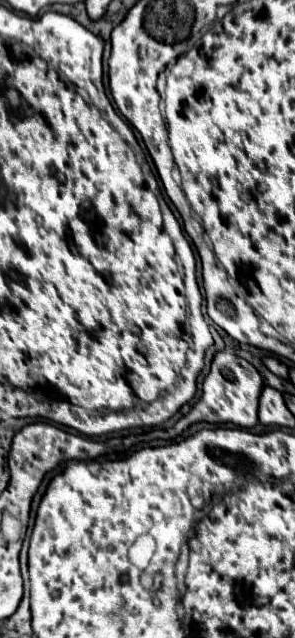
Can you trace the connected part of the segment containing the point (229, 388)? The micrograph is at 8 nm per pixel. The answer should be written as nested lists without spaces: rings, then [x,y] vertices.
[[[226,350],[216,352],[210,364],[210,374],[202,382],[202,398],[192,406],[192,410],[184,418],[180,418],[180,422],[172,430],[168,430],[166,434],[158,434],[158,430],[154,430],[150,432],[152,434],[150,438],[158,438],[158,436],[166,438],[170,436],[170,432],[176,436],[194,422],[210,422],[210,424],[232,422],[242,428],[252,428],[258,424],[258,396],[262,388],[264,388],[262,376],[250,362],[236,356],[234,352],[226,352]]]

